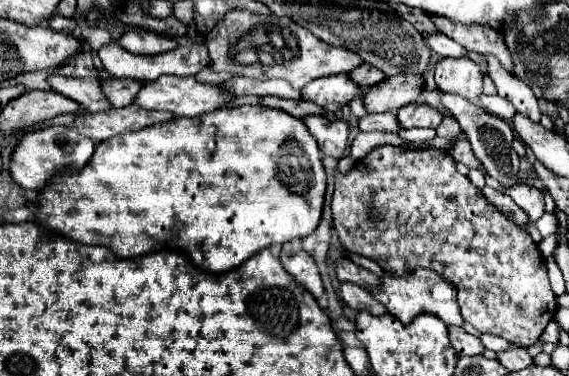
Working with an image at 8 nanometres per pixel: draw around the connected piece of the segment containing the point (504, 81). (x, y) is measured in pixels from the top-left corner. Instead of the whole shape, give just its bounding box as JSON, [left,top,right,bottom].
[487,55,541,123]

